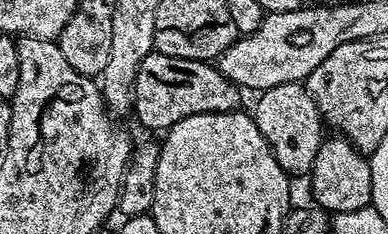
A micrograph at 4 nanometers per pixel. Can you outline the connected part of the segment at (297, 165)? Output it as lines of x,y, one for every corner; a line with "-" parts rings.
289,81
265,90
259,97
262,98
255,103
254,109
252,108
252,116
260,135
264,135
276,163
280,163
287,175
309,174
314,166
316,151
324,140
324,122
309,93
301,84

